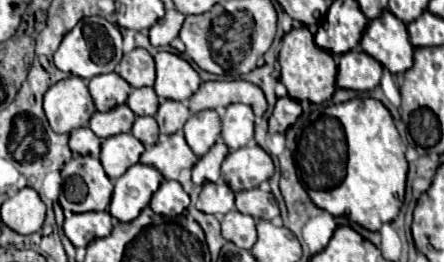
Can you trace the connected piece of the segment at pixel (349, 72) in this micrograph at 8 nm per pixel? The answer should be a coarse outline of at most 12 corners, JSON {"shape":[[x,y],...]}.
{"shape":[[359,47],[339,55],[337,85],[369,91],[383,65]]}

